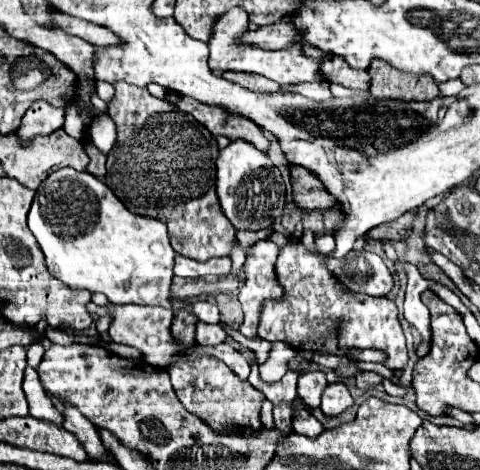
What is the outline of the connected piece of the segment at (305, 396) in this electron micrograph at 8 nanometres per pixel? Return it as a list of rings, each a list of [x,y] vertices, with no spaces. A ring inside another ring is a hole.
[[[320,370],[314,372],[304,372],[298,378],[298,398],[304,400],[304,404],[312,410],[320,406],[320,396],[326,388],[326,374]]]

